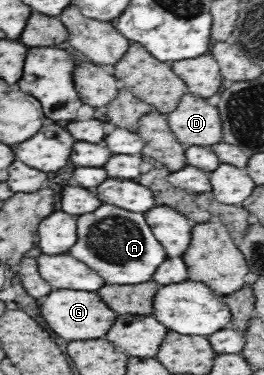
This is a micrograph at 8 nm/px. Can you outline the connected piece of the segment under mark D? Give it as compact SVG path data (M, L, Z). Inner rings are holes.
M183 95L175 111L167 115L167 121L185 147L215 145L223 137L217 106L211 107L205 99L195 95Z

